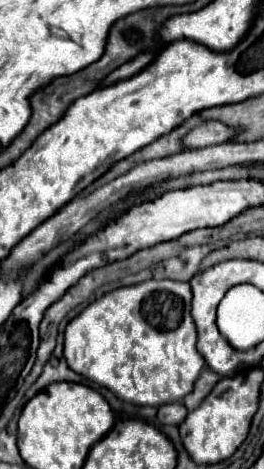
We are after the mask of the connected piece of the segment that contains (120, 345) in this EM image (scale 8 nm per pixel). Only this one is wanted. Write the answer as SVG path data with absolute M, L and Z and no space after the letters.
M165 279L121 287L93 301L67 325L63 353L75 373L111 389L119 399L159 407L183 401L193 391L205 367L195 343L191 285Z

